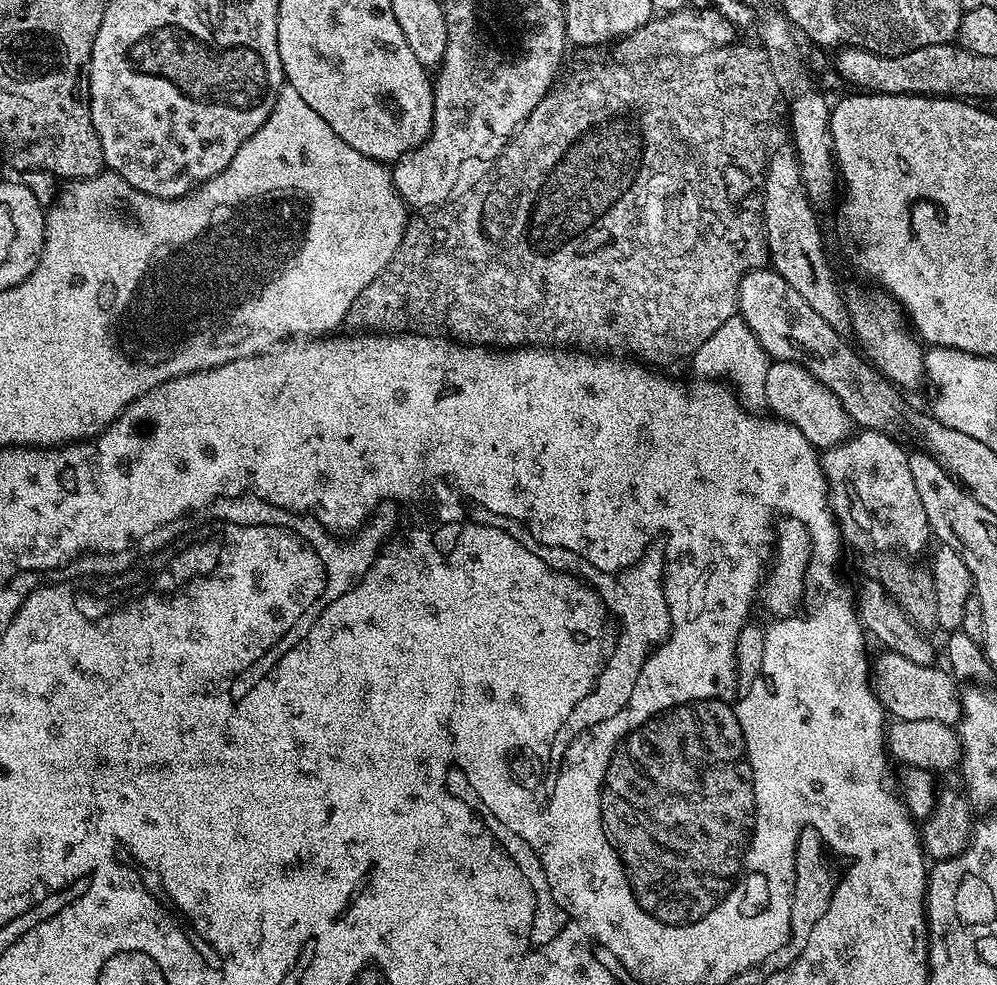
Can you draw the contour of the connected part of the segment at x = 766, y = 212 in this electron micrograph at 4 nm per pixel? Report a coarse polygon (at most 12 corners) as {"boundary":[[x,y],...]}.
{"boundary":[[795,147],[768,157],[762,189],[770,267],[844,334]]}

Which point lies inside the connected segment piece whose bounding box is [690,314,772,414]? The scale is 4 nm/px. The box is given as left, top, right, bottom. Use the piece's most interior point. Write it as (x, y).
(733, 353)

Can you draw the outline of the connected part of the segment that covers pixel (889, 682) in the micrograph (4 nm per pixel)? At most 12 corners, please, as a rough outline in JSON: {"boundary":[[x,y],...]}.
{"boundary":[[887,650],[874,687],[897,720],[960,723],[952,673]]}

